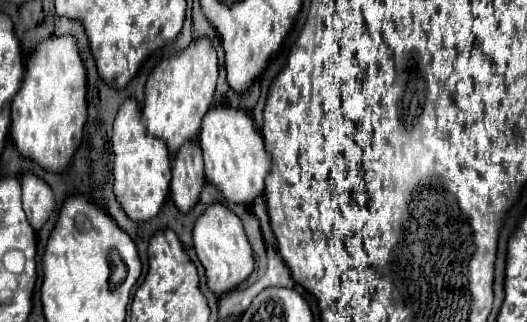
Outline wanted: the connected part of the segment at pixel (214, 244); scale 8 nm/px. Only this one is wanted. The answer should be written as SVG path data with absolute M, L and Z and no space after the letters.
M215 202L207 206L207 210L193 226L193 242L195 242L195 252L199 256L199 262L205 268L205 274L209 280L207 284L217 296L223 296L225 292L237 288L253 272L253 250L243 232L243 224L223 204Z

